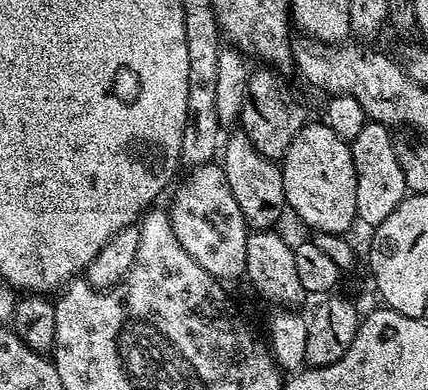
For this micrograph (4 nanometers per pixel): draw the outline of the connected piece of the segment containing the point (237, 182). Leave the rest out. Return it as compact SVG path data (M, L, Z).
M235 131L227 141L225 138L221 157L220 164L228 179L228 187L232 187L232 195L236 195L236 203L240 203L240 211L244 215L247 226L251 230L274 229L277 221L282 217L282 209L284 213L287 208L281 164L270 161L260 151L256 151L252 139L248 139L248 135L241 131Z

